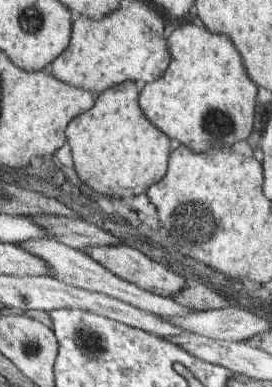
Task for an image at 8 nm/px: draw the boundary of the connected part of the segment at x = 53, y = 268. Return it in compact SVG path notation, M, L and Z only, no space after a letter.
M37 238L19 242L17 244L22 247L28 254L39 257L41 261L46 263L48 273L52 278L68 283L69 285L83 288L90 292L99 292L113 299L128 303L134 308L145 310L146 312L155 314L156 316L167 318L173 316L184 316L195 312L179 305L173 298L169 296L160 296L142 289L136 285L117 277L112 271L105 269L99 262L96 262L91 256L88 256L83 251L77 251L68 245L62 244L53 238Z

